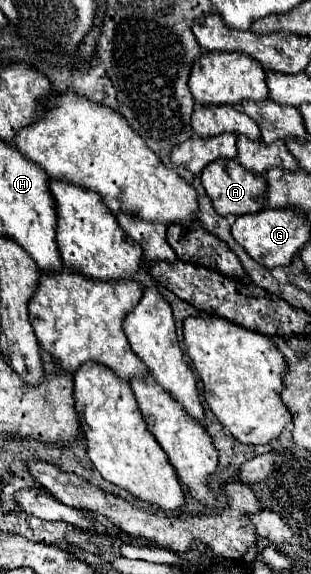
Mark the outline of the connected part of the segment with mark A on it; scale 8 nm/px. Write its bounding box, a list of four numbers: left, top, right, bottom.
[200,159,266,215]

